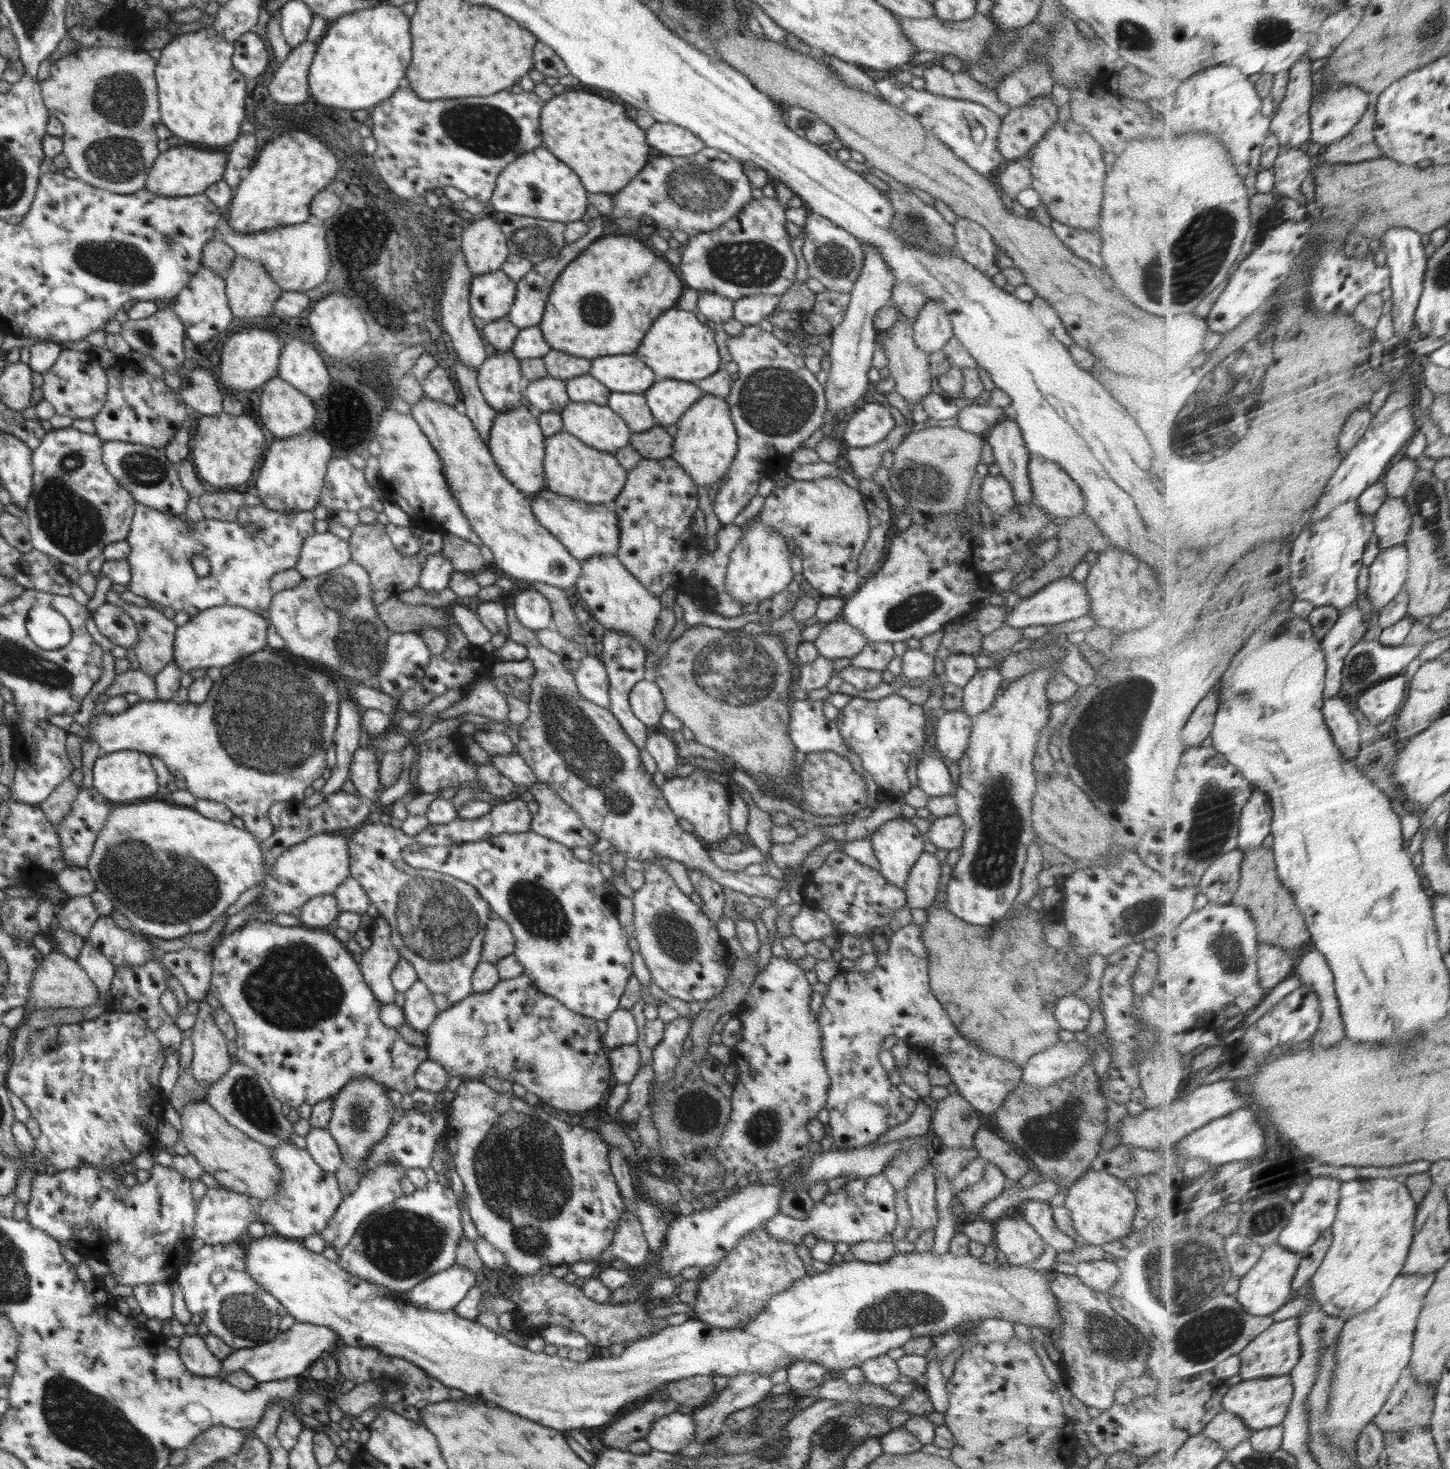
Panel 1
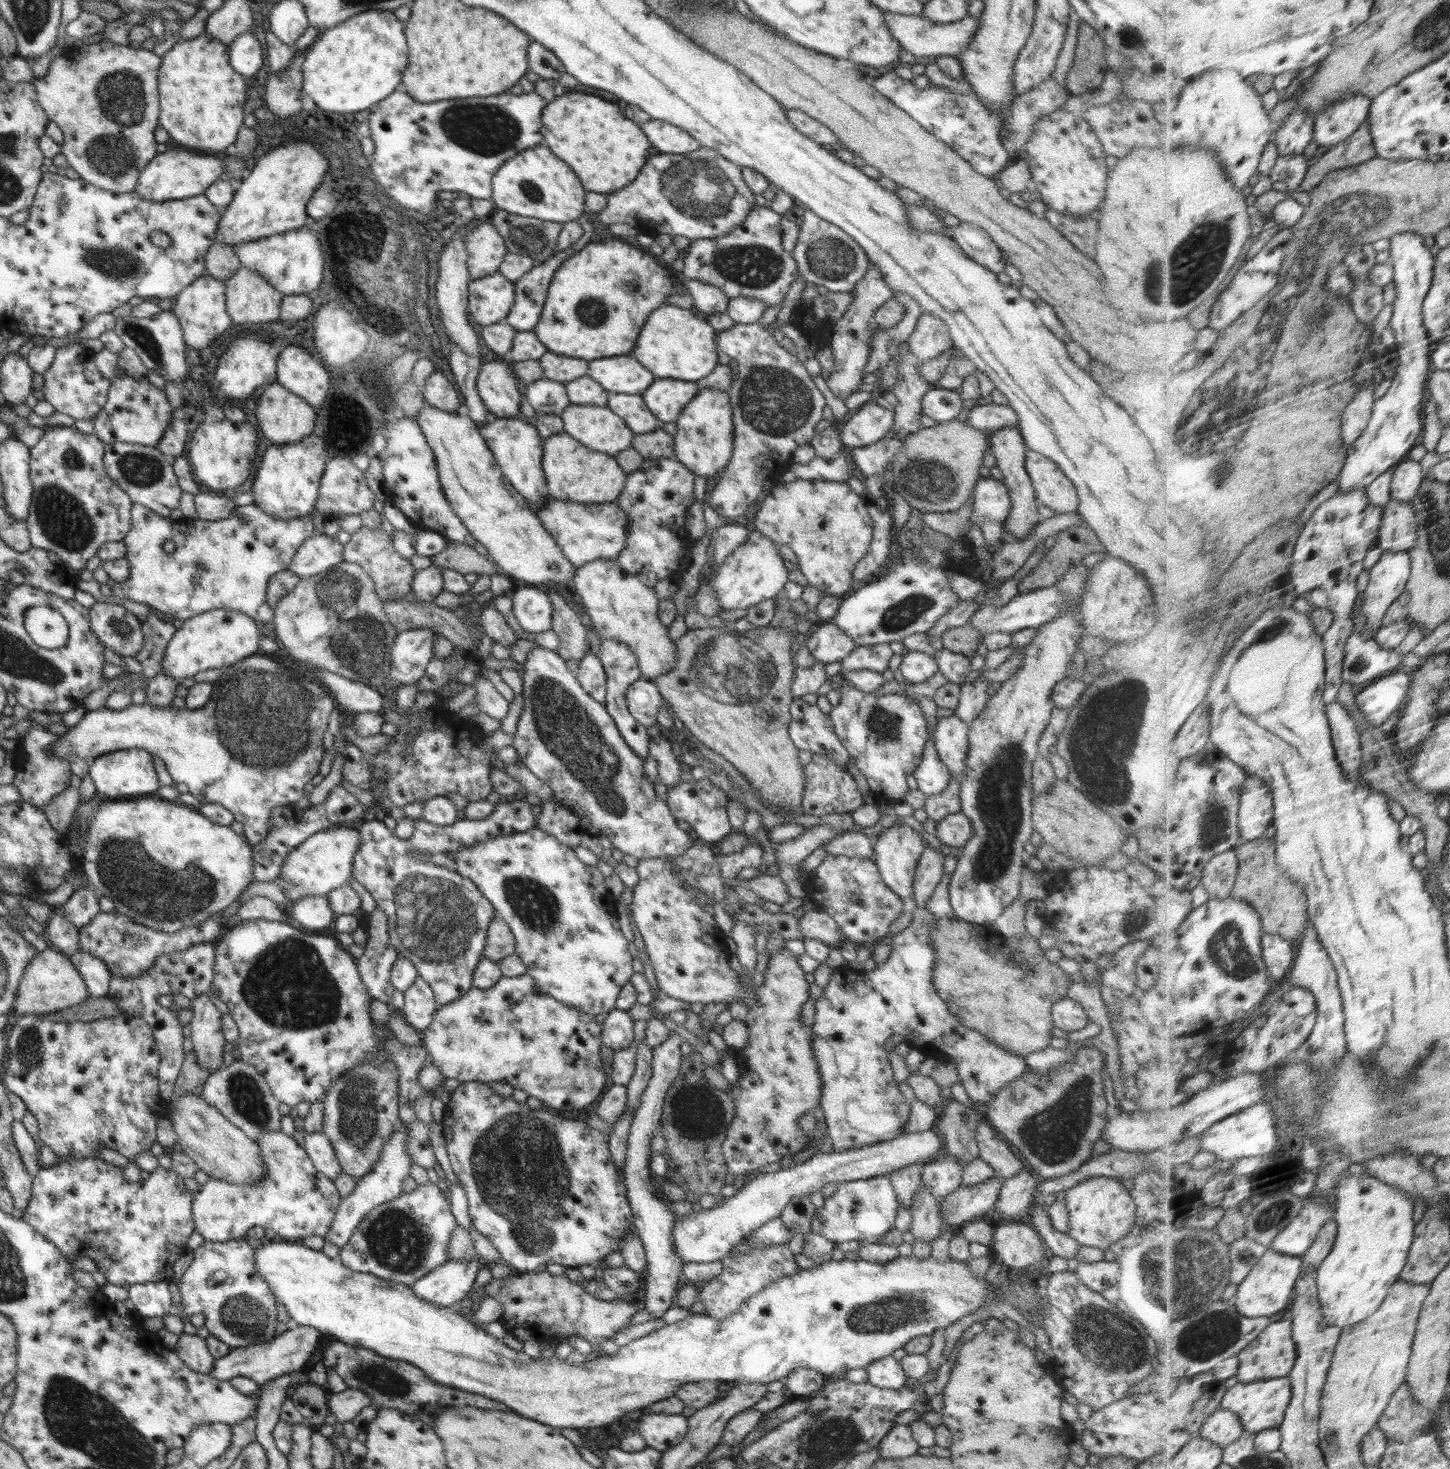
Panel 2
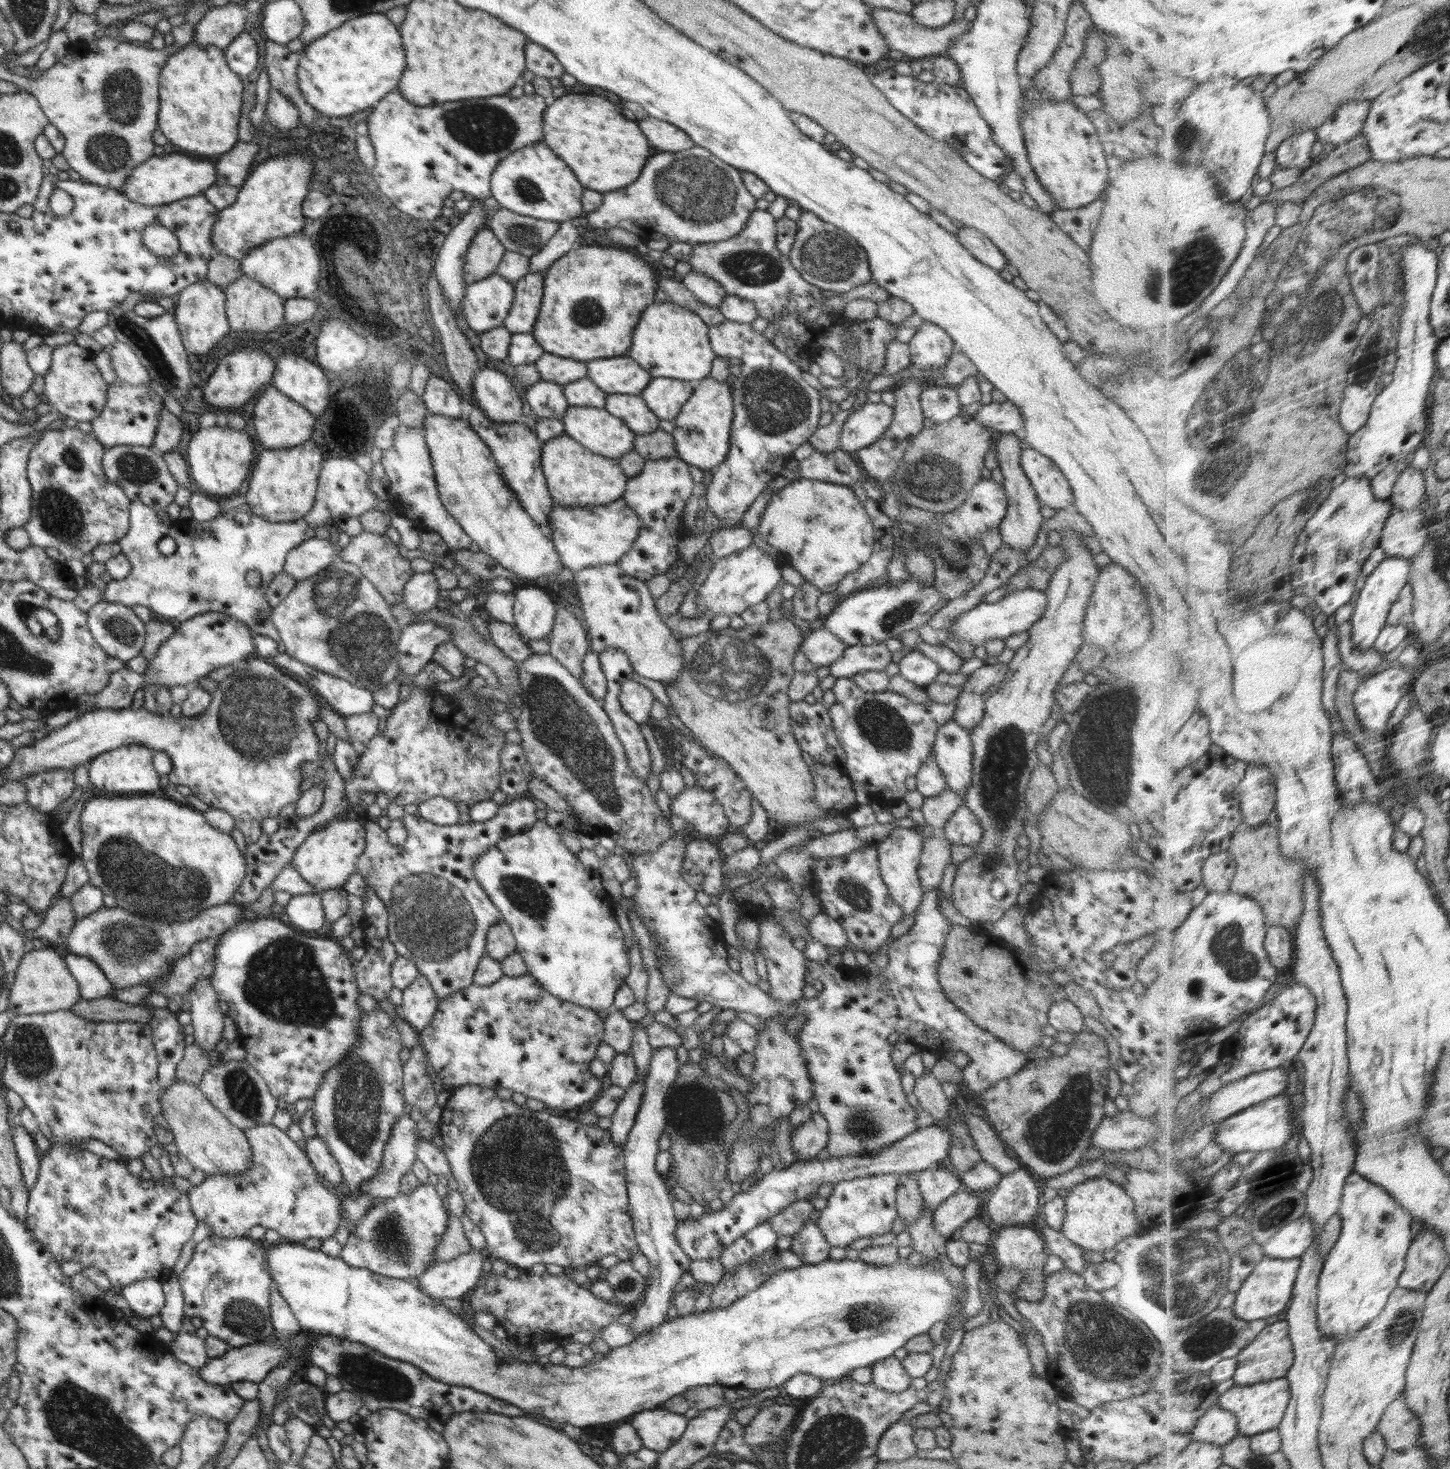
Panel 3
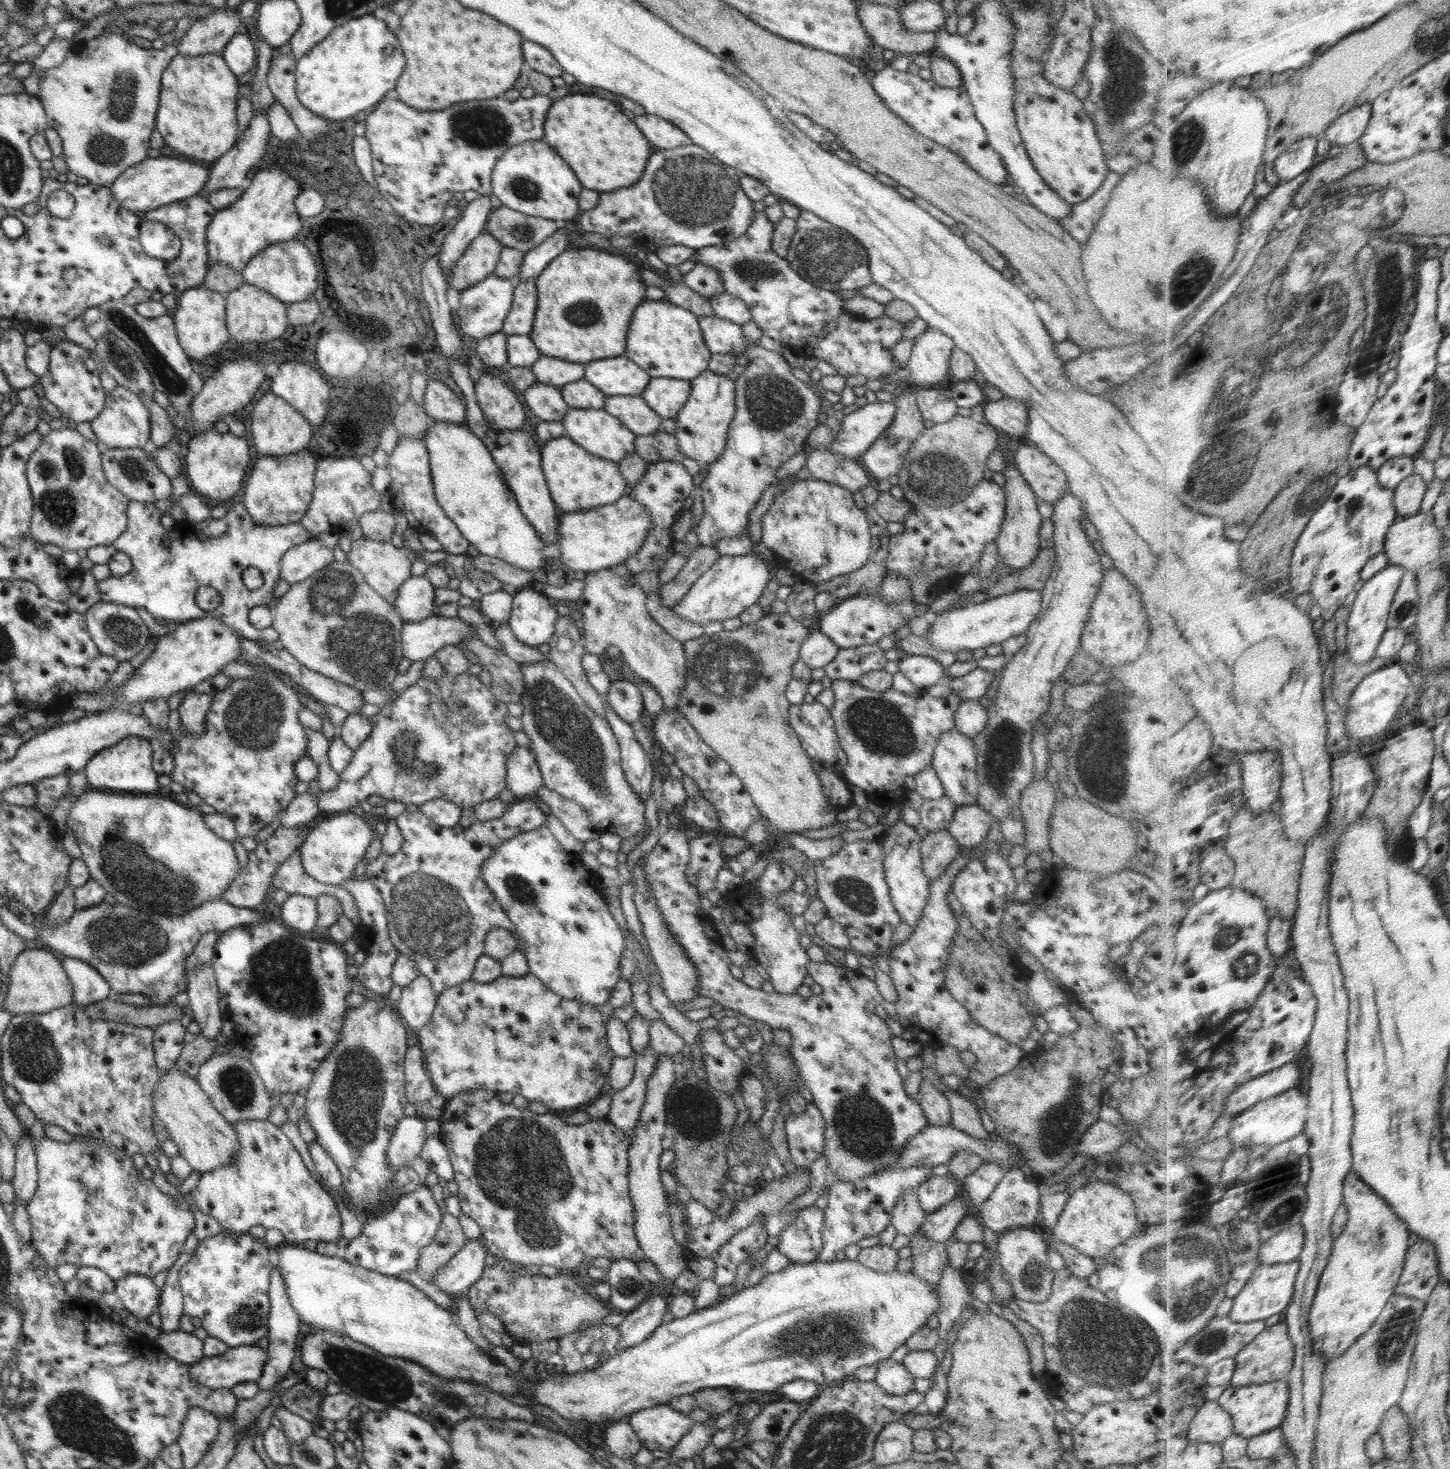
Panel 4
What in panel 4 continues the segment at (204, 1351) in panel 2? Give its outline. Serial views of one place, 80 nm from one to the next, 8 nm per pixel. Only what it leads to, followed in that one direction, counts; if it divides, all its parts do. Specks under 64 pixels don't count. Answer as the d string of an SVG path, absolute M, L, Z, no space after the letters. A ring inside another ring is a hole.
M180 1329L161 1332L153 1342L160 1352L185 1365L196 1364L204 1357L203 1342L192 1333Z

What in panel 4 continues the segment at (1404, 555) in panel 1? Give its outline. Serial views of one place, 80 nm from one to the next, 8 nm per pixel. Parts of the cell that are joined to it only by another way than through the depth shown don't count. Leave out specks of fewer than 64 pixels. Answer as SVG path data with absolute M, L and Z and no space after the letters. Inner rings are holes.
M1392 563L1388 569L1382 570L1372 580L1368 580L1359 592L1349 619L1346 621L1349 624L1348 654L1352 658L1354 667L1365 665L1377 657L1380 643L1389 629L1392 605L1394 605L1396 595L1399 594L1400 587L1403 586L1404 575L1407 571L1404 566L1396 566Z

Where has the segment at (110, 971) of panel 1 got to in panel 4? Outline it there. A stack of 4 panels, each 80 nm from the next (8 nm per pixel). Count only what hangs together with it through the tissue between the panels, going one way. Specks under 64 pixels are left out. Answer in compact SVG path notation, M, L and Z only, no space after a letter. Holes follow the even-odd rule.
M66 957L61 963L70 979L72 998L76 1005L88 1006L112 996L112 988L108 982L87 962Z

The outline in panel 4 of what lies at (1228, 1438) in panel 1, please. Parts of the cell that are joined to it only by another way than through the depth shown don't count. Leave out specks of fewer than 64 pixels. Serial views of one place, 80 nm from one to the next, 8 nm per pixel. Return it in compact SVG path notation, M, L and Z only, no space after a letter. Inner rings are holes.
M1218 1400L1206 1401L1191 1424L1184 1444L1215 1442L1223 1443L1236 1435L1233 1414Z

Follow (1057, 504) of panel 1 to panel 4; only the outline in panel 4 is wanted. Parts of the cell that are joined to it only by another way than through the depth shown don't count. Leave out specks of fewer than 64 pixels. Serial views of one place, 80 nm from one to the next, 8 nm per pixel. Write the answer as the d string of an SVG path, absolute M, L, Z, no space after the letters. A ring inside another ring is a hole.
M1022 442L1013 455L1013 460L1037 498L1052 504L1063 497L1067 490L1066 475L1040 449Z

